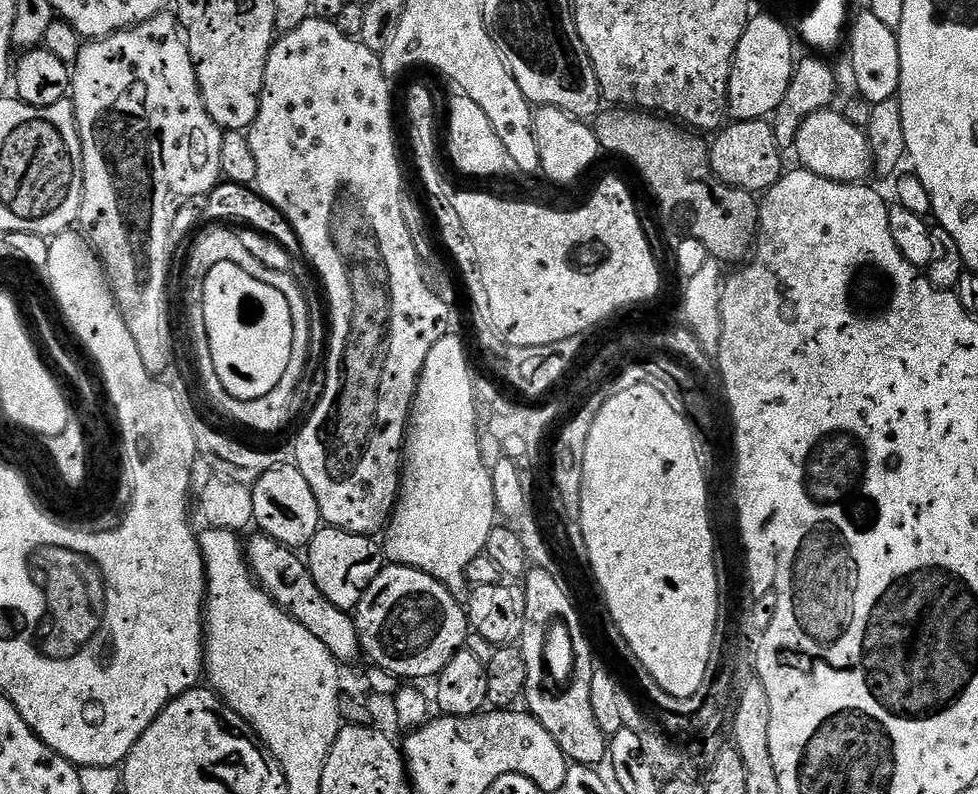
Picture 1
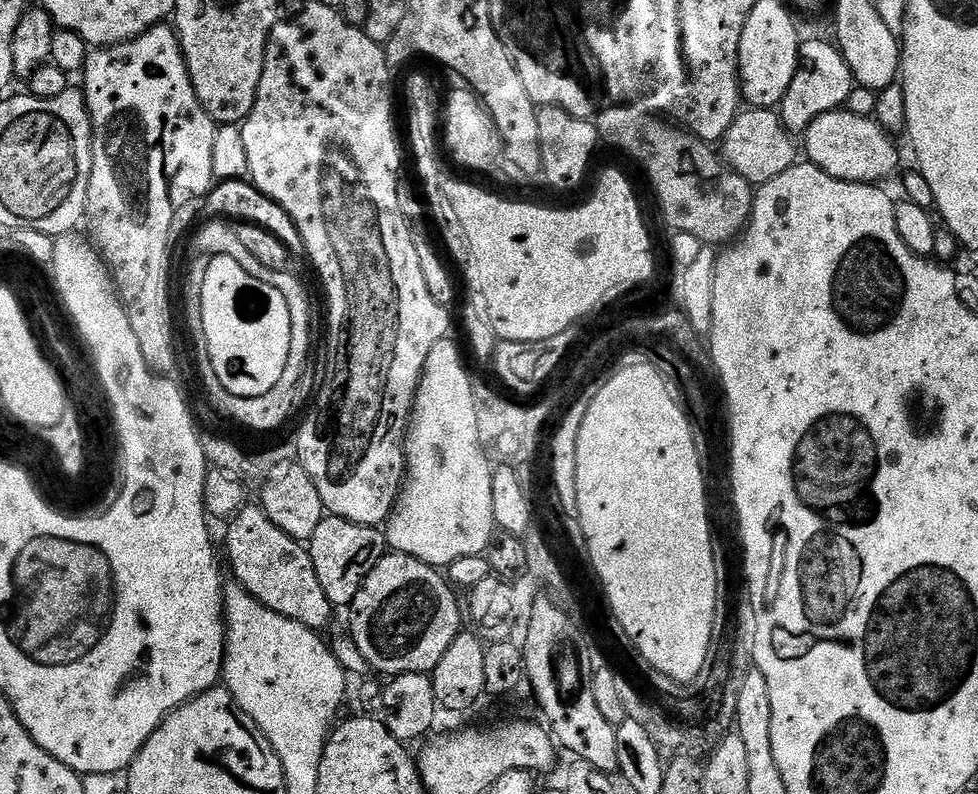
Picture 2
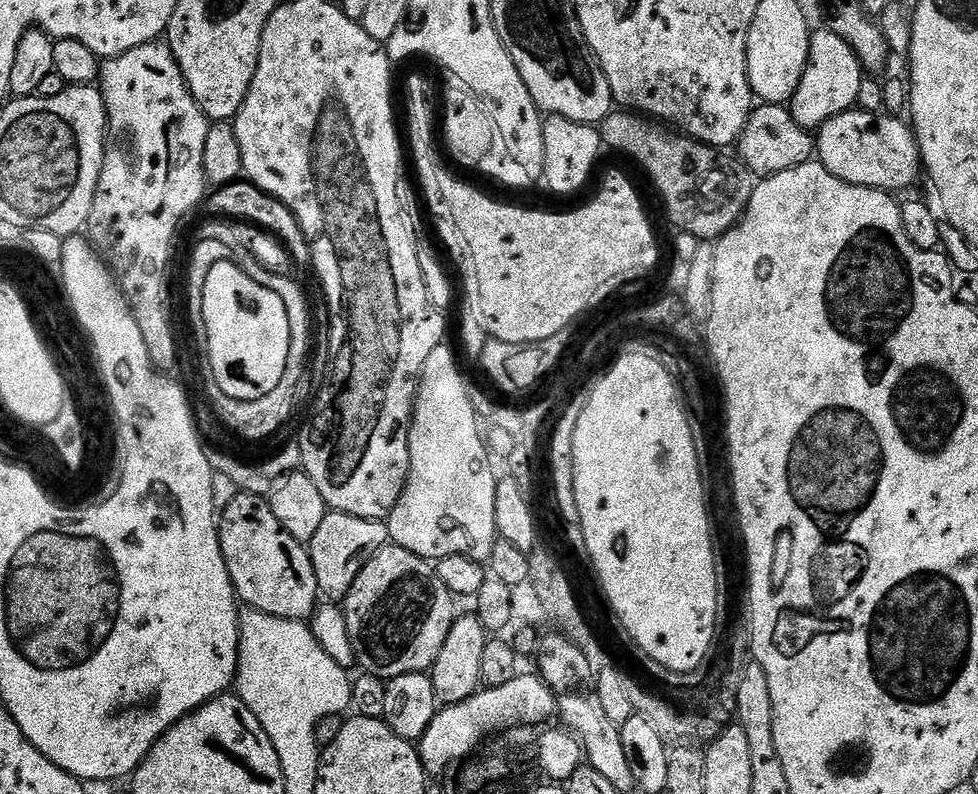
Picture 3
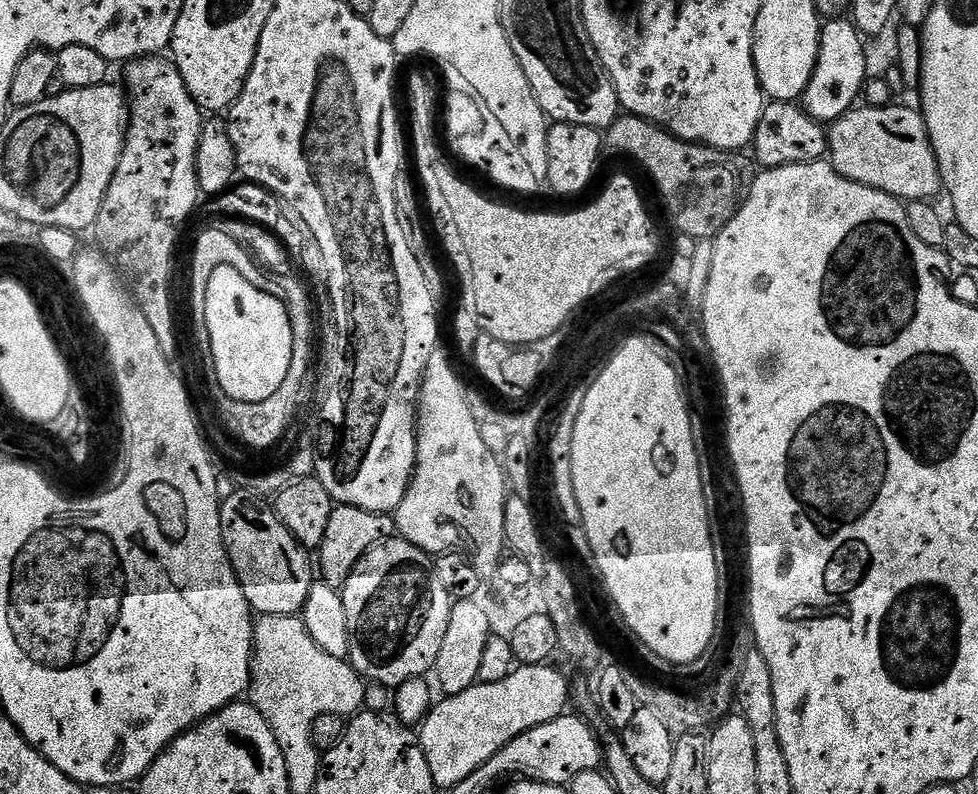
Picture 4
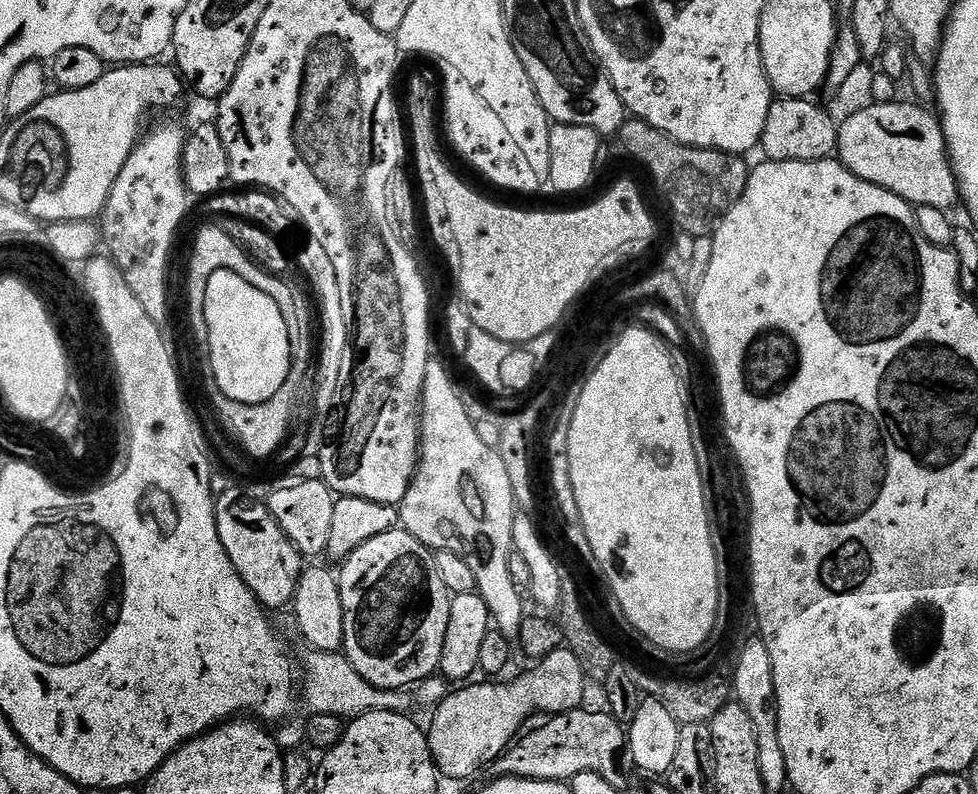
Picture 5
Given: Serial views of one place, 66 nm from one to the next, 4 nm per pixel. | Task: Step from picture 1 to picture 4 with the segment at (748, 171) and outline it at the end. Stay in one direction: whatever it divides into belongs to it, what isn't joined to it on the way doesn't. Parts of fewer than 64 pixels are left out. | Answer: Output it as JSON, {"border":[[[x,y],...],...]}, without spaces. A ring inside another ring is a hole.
{"border":[[[774,100],[765,103],[750,148],[756,151],[754,160],[761,169],[781,168],[787,164],[814,164],[825,159],[828,133],[825,125],[808,116],[799,103]]]}

